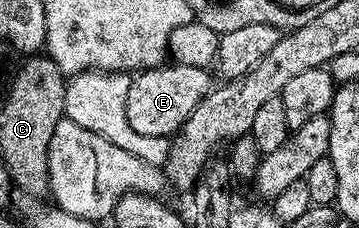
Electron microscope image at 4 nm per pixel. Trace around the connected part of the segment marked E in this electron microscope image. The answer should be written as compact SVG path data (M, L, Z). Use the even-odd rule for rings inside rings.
M174 61L138 72L129 85L125 100L125 114L139 134L146 137L168 138L185 125L189 113L213 90L212 72L205 67L181 65Z

